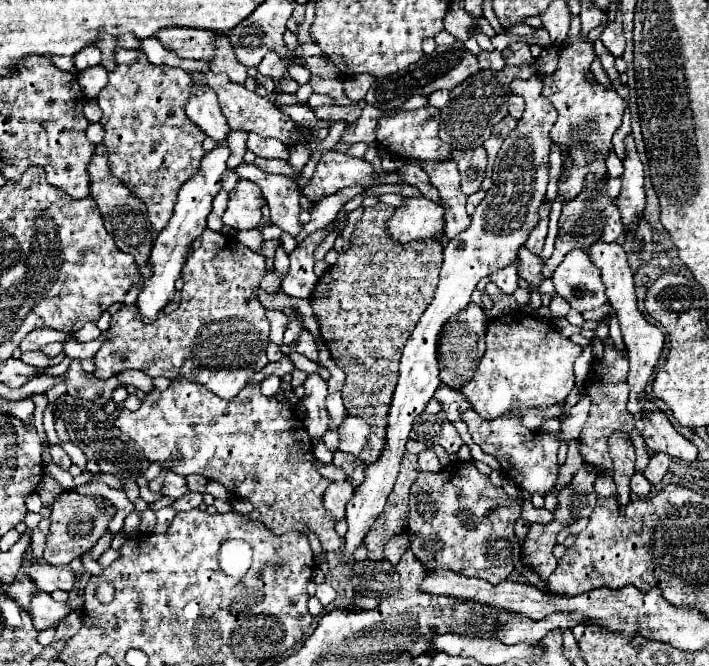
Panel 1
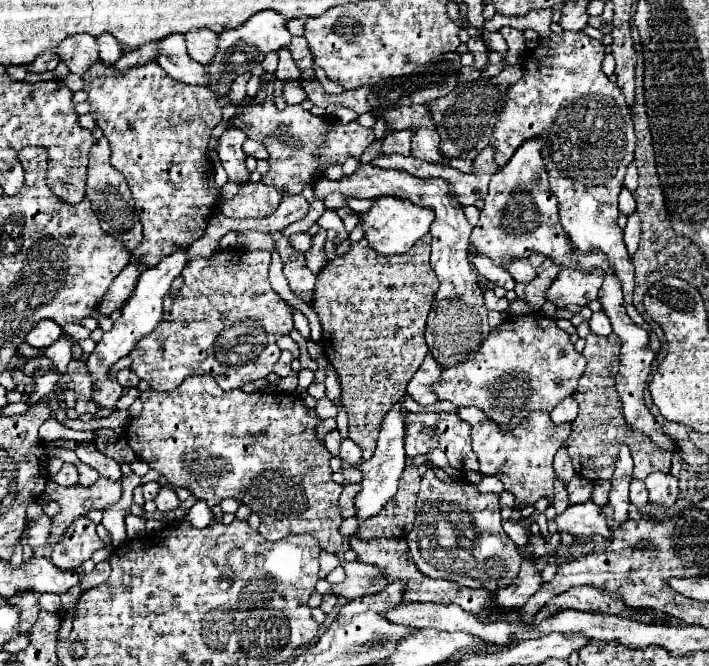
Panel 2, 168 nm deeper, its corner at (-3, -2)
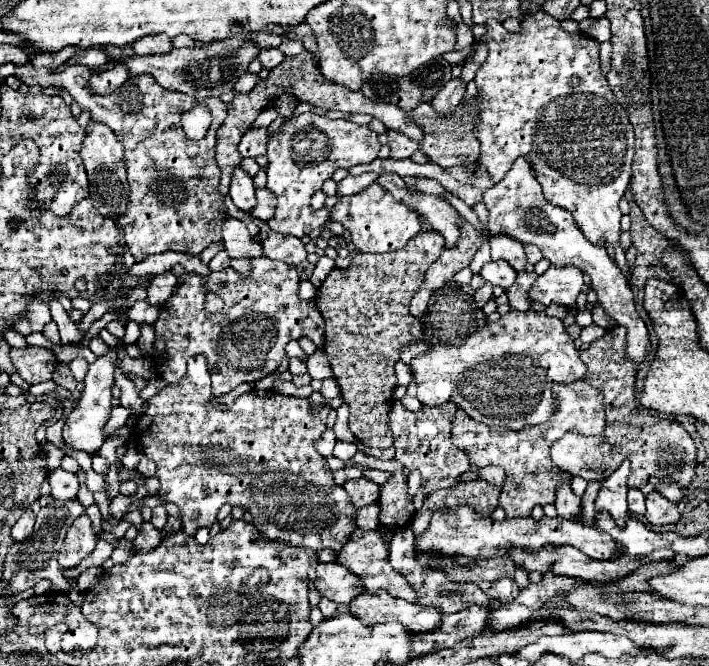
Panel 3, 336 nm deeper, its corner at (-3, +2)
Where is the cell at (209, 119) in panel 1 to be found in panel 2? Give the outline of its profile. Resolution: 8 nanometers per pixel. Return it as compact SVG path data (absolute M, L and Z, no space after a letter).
M228 129L222 133L220 141L220 161L228 173L228 181L234 181L236 185L242 185L246 181L250 181L250 171L246 169L246 155L242 151L242 143L246 141L244 131L240 129Z

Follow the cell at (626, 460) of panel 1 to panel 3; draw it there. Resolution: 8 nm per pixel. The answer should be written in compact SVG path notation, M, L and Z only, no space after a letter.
M624 459L622 465L608 479L602 481L602 489L596 499L596 511L608 511L618 527L624 527L628 519L628 503L626 503L628 473L630 473L630 461Z

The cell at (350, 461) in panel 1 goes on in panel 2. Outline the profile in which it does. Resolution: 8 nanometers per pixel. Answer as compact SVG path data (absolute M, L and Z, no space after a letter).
M354 467L354 469L340 469L336 473L332 473L332 479L340 485L348 485L348 483L360 483L362 473Z

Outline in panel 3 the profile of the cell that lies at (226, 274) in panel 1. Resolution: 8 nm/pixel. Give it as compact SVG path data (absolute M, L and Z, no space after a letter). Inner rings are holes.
M268 257L252 259L252 271L246 277L232 267L212 271L206 279L196 273L186 273L184 283L174 287L154 323L156 341L152 357L158 375L168 385L178 383L184 377L186 361L194 355L204 355L218 397L226 395L240 383L254 383L276 373L290 339L308 335L318 347L322 347L324 319L314 301L304 303L298 299L298 285L300 277L294 265ZM206 291L214 291L224 299L224 309L220 313L210 315L204 311Z

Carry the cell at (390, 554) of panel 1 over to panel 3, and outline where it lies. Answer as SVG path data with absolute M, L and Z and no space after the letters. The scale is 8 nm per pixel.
M354 527L354 531L350 533L346 545L338 551L338 559L344 567L348 567L354 575L360 575L366 591L370 593L376 593L376 591L386 591L388 595L396 597L396 599L404 599L404 601L410 601L410 603L416 603L420 597L418 597L418 591L408 583L406 575L398 573L392 569L390 565L390 549L388 549L388 543L382 539L382 533L378 529L374 531L366 531L362 527Z

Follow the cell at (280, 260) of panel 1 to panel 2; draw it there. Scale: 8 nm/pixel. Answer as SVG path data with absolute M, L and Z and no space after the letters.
M294 309L294 327L298 329L298 333L300 333L306 341L310 341L310 327L308 327L308 319L306 319L298 309Z

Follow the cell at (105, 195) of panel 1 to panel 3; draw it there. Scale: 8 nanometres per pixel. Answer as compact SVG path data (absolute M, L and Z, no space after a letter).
M90 123L84 137L84 147L80 151L80 157L86 165L88 181L90 181L90 199L98 213L108 219L118 219L128 209L128 195L130 185L126 181L126 165L124 165L124 149L122 143L116 139L110 127L102 127L98 123Z

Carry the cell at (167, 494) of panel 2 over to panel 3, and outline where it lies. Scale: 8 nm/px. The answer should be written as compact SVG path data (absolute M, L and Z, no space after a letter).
M158 505L158 507L154 507L152 509L152 525L156 527L156 529L162 529L164 525L166 525L166 519L168 519L168 513L166 513L166 509L164 509L164 505Z

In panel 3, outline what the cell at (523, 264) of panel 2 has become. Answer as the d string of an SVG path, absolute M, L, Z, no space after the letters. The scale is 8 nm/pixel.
M496 235L490 237L490 249L492 249L492 259L504 259L508 261L518 273L524 271L526 265L526 253L524 253L524 245L512 237L506 235Z

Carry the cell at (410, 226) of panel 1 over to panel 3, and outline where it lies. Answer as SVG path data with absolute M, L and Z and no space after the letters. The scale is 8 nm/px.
M378 183L368 185L366 189L362 189L356 195L342 197L330 209L330 217L334 221L342 223L350 231L352 243L362 253L388 253L388 251L396 251L396 249L404 247L422 229L420 215L416 211L404 207L404 203L392 199L392 195L388 195L388 191L384 191Z

